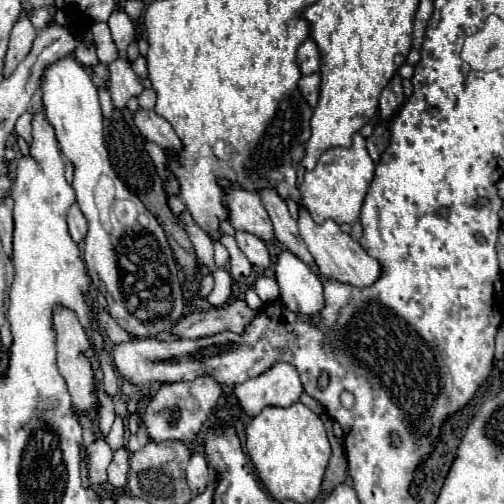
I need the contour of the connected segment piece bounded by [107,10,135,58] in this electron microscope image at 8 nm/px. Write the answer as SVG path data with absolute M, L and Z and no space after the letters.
M115 10L109 18L109 28L111 28L111 36L113 42L119 48L119 56L125 58L125 50L127 46L135 40L135 24L129 20L129 16L123 10Z

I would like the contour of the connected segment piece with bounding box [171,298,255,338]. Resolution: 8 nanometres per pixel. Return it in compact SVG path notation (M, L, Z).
M231 300L227 306L213 306L203 312L191 312L183 316L171 332L177 338L203 338L203 336L213 336L223 330L243 330L247 322L255 316L255 310L251 310L243 300Z

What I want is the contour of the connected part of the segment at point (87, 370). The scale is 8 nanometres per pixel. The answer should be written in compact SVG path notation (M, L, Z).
M59 306L59 308L55 308L55 332L57 332L59 372L67 380L67 386L73 396L73 404L79 410L97 408L99 402L97 402L97 396L93 394L93 370L91 370L91 364L87 362L87 358L81 356L83 350L87 350L87 346L89 346L89 340L87 340L83 326L79 326L79 320L75 318L75 314L71 314L71 310L63 310L63 306Z

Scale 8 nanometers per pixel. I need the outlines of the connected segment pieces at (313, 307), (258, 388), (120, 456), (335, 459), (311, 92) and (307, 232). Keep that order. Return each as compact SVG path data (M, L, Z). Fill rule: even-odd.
M281 250L275 264L275 278L281 298L291 310L311 314L313 318L319 316L319 310L323 308L323 284L303 260L289 250Z
M279 362L257 378L249 378L233 386L233 396L247 416L257 416L263 406L291 406L303 394L297 370L291 364Z
M119 448L115 454L113 454L113 460L107 468L107 480L111 486L115 488L125 488L127 484L127 472L129 472L129 460L127 460L127 450L125 448Z
M321 414L323 422L325 422L325 428L329 432L329 440L331 440L331 458L329 458L329 466L327 466L327 472L325 472L325 478L323 478L323 490L325 492L331 492L335 486L343 484L345 478L347 478L347 458L345 458L345 452L343 452L343 444L341 440L337 440L331 432L331 426L333 426L333 420L327 418L325 414Z
M319 72L309 74L309 76L301 76L301 80L297 82L303 98L307 100L307 104L309 104L311 108L315 108L315 106L317 106L317 100L319 100L319 82L321 82Z
M299 206L299 218L297 218L297 224L299 224L299 234L305 242L305 246L309 248L319 272L331 280L339 280L339 282L345 282L345 284L353 284L353 286L371 286L371 282L375 282L379 278L379 262L375 258L371 258L361 246L359 242L355 242L349 234L341 232L341 228L333 222L333 220L325 220L321 224L313 222L313 218L309 216L307 208Z

